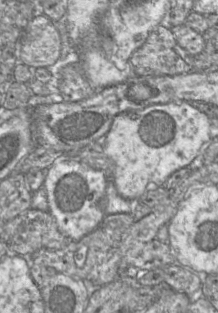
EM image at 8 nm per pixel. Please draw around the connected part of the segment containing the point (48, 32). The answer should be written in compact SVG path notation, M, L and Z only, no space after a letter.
M35 16L19 40L19 61L32 69L49 68L61 55L60 34L47 16Z

